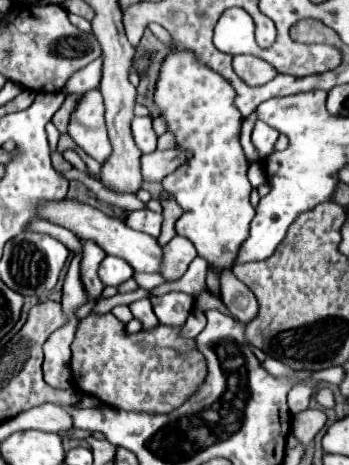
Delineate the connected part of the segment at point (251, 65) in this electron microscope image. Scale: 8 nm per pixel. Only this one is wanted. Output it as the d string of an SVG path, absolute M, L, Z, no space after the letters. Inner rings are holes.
M234 56L234 72L248 82L248 86L262 86L278 74L274 66L256 56Z

